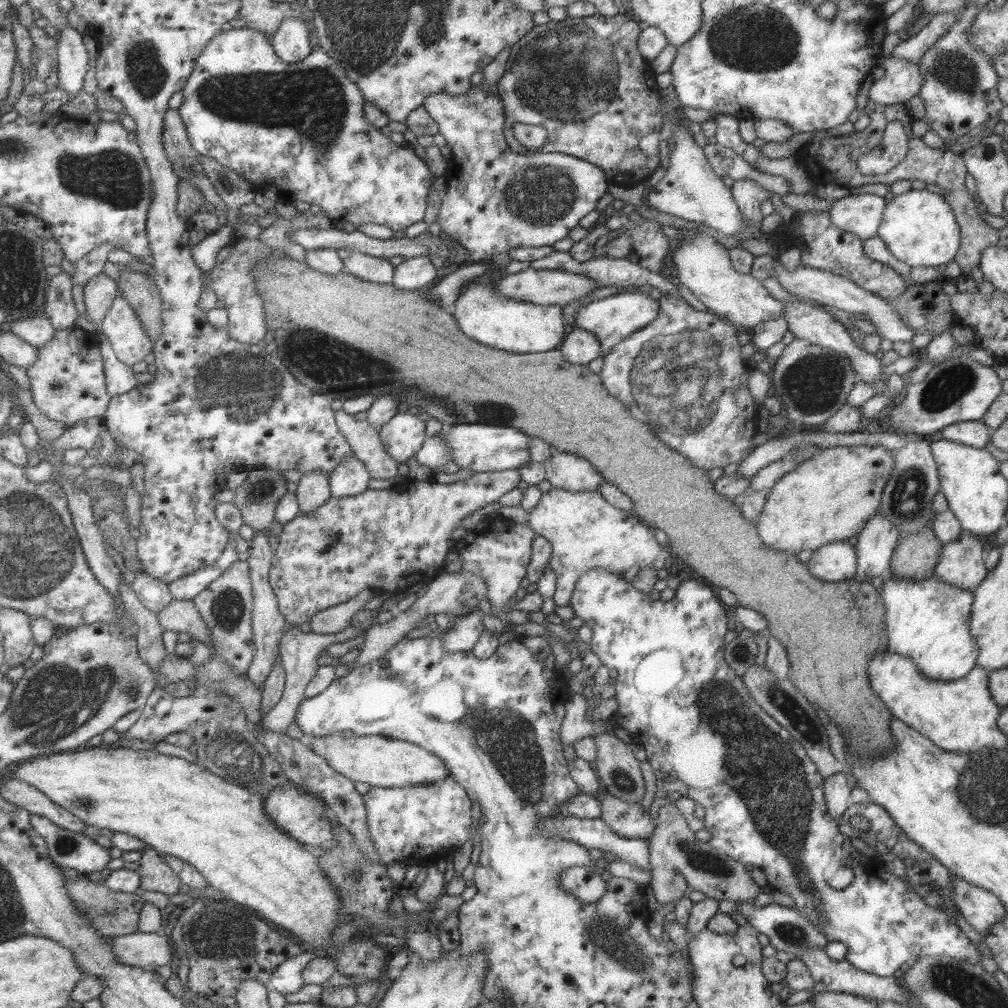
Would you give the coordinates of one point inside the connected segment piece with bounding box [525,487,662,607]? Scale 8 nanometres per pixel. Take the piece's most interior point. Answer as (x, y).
(584, 532)

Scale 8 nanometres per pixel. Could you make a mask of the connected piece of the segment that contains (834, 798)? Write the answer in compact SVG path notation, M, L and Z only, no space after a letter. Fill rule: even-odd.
M836 772L823 779L822 791L824 792L826 811L837 822L841 814L852 803L850 799L851 787L842 772Z

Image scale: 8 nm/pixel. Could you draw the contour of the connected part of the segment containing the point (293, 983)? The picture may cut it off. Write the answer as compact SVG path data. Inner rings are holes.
M309 949L283 962L283 965L277 967L275 973L271 975L269 989L283 995L299 992L306 985L305 980L303 980L305 968L311 961L315 961L320 956L321 954L317 951Z

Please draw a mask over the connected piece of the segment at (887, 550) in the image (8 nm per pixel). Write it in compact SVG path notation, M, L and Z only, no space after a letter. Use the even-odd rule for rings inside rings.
M877 510L865 522L855 542L856 574L860 581L868 576L890 575L890 560L898 544L897 528Z

